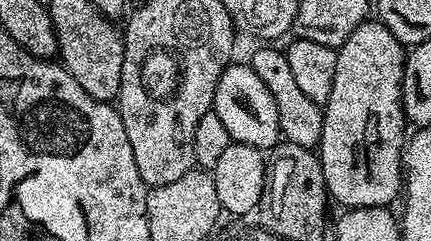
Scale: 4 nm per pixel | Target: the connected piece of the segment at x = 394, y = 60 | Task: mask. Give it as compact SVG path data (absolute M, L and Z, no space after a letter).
M370 18L364 24L360 24L358 28L351 33L351 38L347 38L347 42L343 42L343 46L337 49L337 61L335 62L335 82L331 85L331 98L327 98L327 102L323 105L325 117L323 118L323 134L321 135L321 143L319 145L319 155L321 157L321 165L323 166L323 178L325 185L329 191L330 197L334 201L337 200L342 205L342 209L350 208L383 208L392 205L392 200L398 199L399 193L403 188L403 149L407 143L407 121L405 111L401 105L401 87L403 86L403 74L405 73L405 57L407 55L406 45L400 44L395 38L395 34L391 34L391 30L387 30L387 26L381 23L380 19Z

